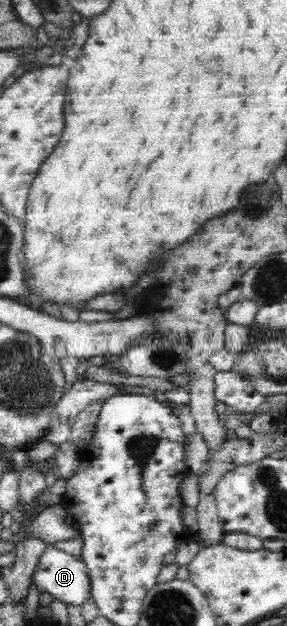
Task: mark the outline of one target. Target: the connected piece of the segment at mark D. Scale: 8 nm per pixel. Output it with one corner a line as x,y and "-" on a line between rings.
47,545
47,548
43,550
30,580
37,592
49,594
55,600
67,603
67,605
82,606
91,597
91,582
83,560
67,555
63,550
58,550
53,545

